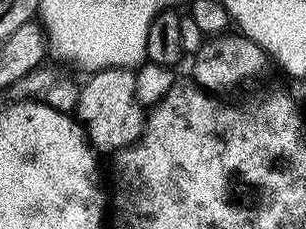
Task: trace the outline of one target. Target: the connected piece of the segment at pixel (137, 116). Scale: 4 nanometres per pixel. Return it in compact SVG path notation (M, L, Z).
M98 70L89 78L92 79L80 86L80 109L78 111L78 118L83 125L84 133L88 136L88 141L93 147L101 151L102 149L109 150L109 152L132 146L144 134L146 127L146 107L140 103L136 95L135 73L132 70Z

